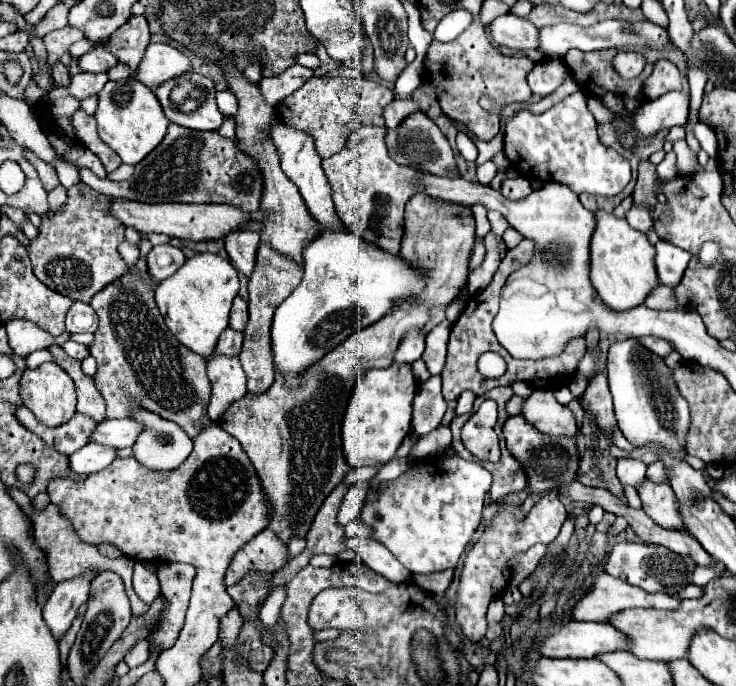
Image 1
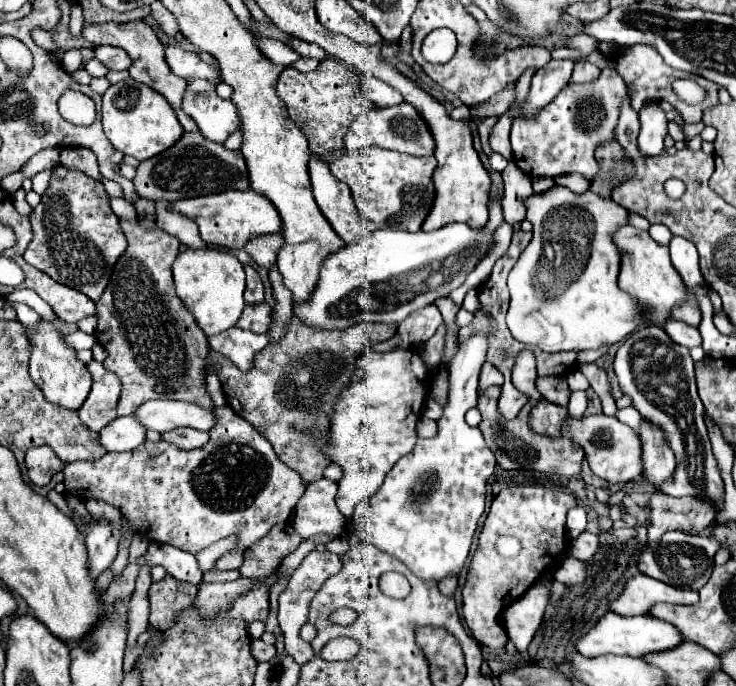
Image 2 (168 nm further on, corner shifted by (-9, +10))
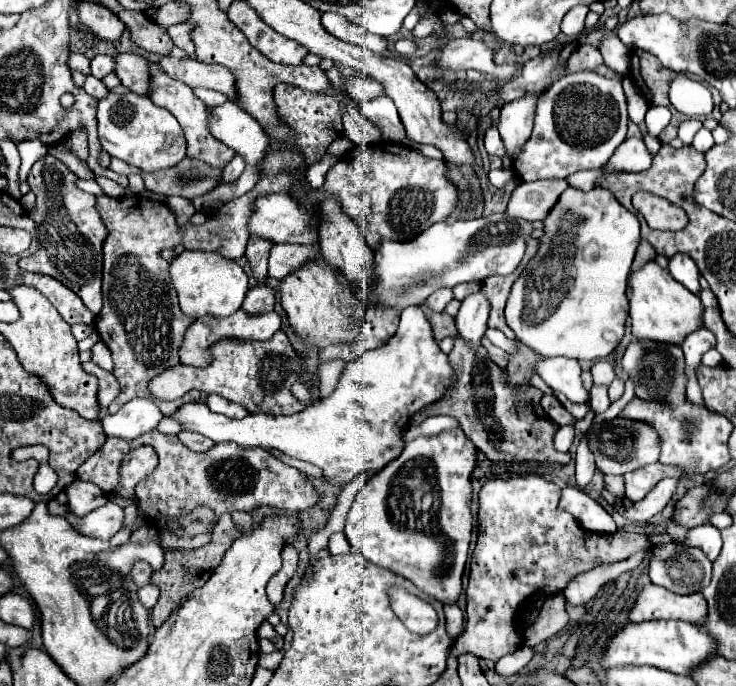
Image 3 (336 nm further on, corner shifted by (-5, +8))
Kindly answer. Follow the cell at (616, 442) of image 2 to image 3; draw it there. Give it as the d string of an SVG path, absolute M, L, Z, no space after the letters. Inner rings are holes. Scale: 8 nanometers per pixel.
M625 418L599 422L587 432L587 442L595 454L595 464L601 474L621 476L659 460L659 436L651 426L643 426L643 422L631 422Z

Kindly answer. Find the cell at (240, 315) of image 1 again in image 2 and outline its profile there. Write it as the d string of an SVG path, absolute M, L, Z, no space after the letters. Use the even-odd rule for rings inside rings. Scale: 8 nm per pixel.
M245 264L245 272L247 272L245 302L247 304L259 304L259 302L263 302L263 282L261 282L257 270L251 264Z

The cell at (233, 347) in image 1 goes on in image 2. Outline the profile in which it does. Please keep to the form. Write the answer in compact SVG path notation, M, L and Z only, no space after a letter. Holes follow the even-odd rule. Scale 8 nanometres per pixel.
M267 302L261 304L247 304L237 326L247 328L253 332L265 332L271 324L271 308Z

